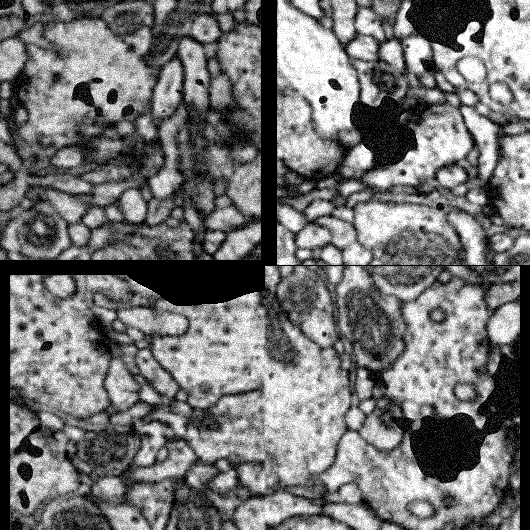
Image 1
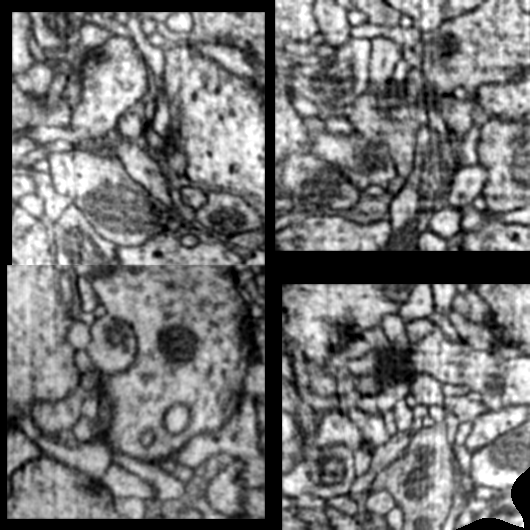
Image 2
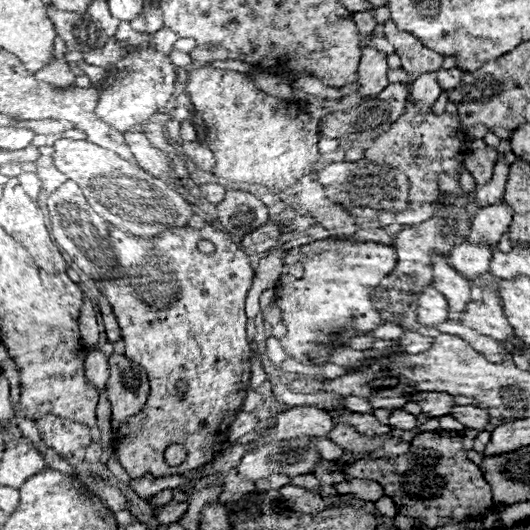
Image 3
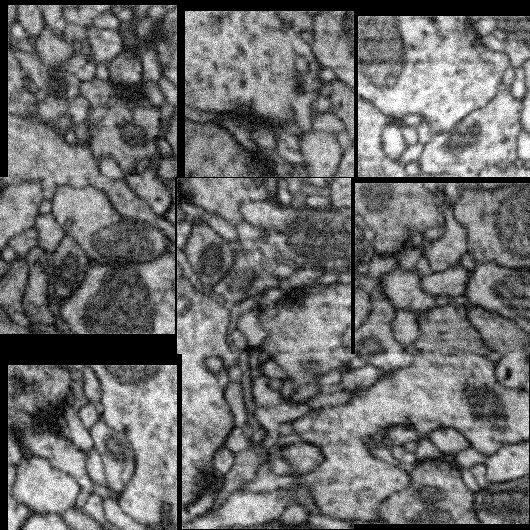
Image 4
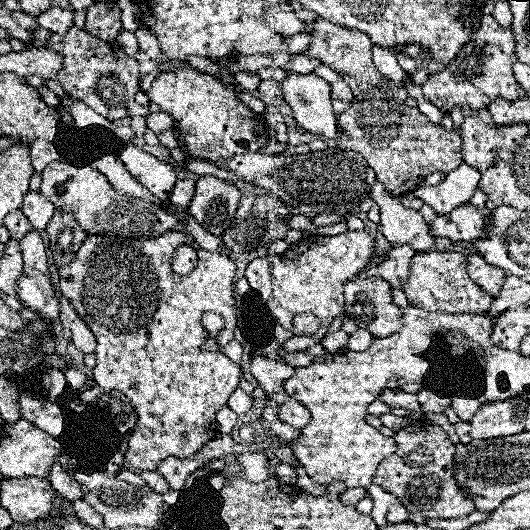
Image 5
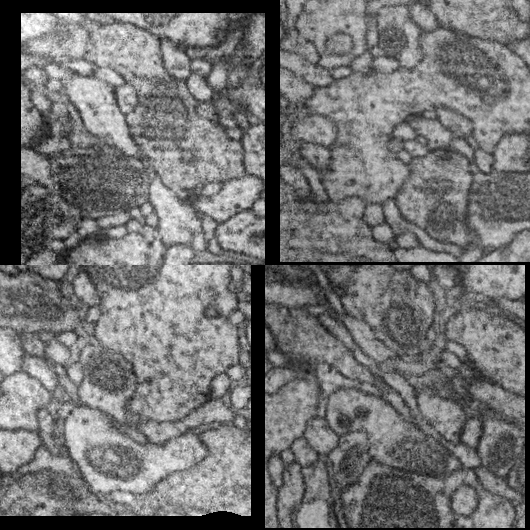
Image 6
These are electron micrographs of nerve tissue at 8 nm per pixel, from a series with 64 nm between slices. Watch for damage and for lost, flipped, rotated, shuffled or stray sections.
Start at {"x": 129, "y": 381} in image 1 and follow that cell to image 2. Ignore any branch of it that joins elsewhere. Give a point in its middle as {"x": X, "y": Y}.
{"x": 336, "y": 29}

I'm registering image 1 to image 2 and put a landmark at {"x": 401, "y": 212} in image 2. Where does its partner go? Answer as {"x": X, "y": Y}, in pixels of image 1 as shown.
{"x": 163, "y": 12}

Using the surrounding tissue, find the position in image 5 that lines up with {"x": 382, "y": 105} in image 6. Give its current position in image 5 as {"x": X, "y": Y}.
{"x": 356, "y": 381}

